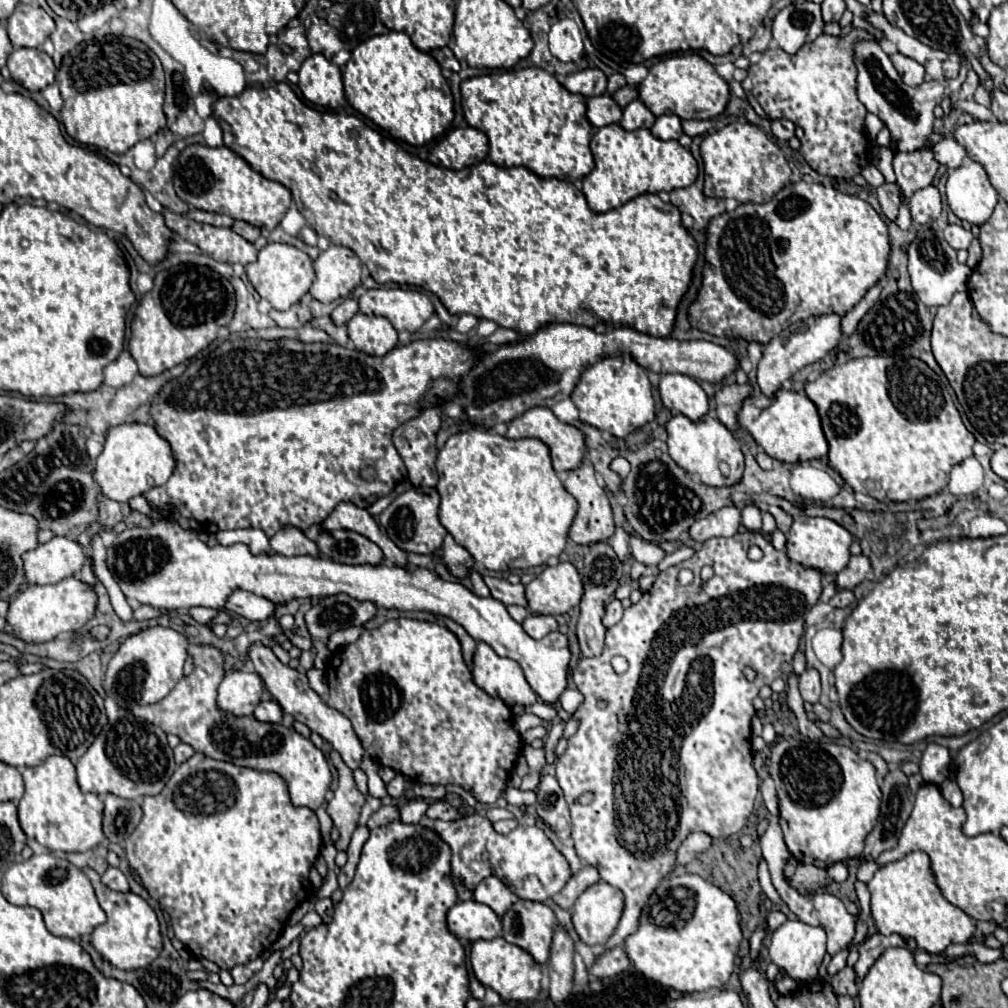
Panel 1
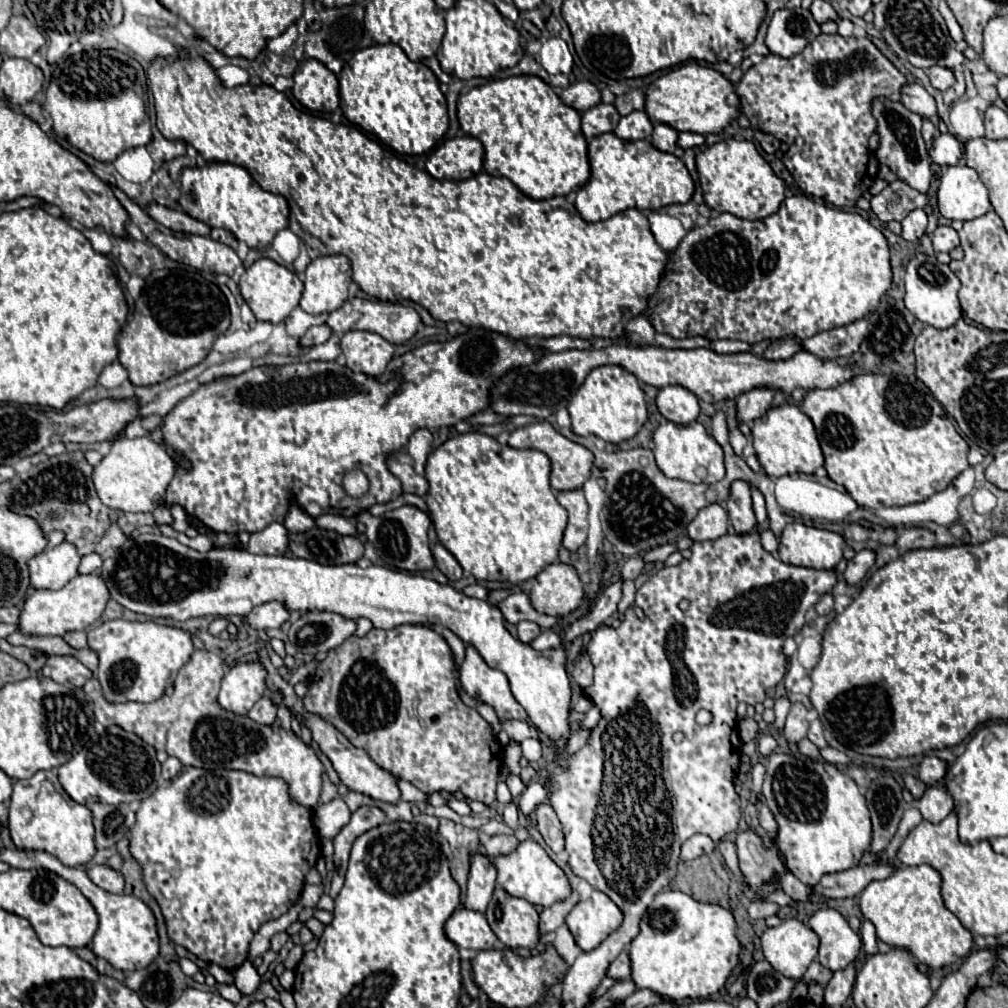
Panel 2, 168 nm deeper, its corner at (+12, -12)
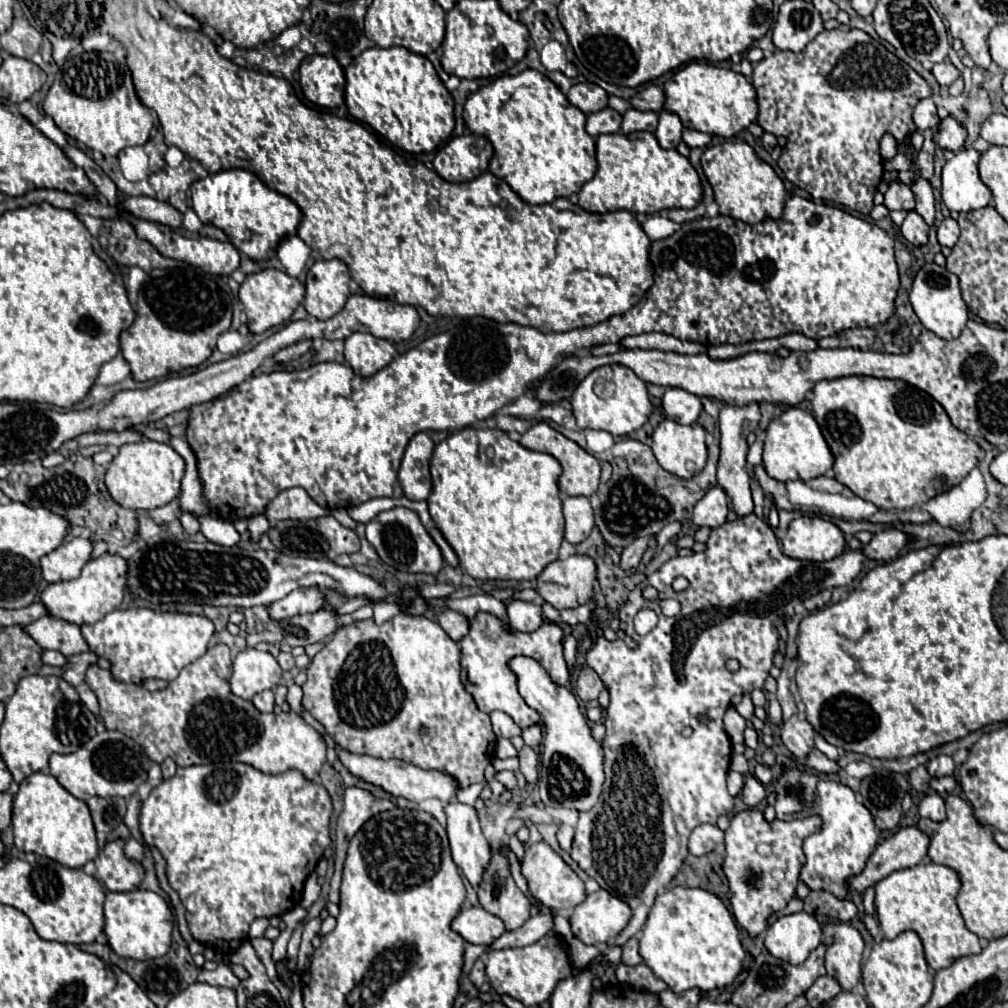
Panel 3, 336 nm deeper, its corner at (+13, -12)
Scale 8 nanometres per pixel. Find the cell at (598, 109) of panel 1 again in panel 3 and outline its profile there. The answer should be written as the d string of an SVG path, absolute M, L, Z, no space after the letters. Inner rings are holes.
M606 107L598 113L590 113L588 121L586 121L586 131L592 137L598 137L602 133L616 133L620 131L620 123L622 123L622 115L616 113L614 109Z

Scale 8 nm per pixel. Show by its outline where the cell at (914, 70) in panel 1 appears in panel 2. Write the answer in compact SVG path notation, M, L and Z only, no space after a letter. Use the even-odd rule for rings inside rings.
M909 81L907 85L903 85L901 103L903 103L909 111L919 113L921 117L933 117L933 115L937 113L933 97L931 97L919 83L913 83L913 81Z

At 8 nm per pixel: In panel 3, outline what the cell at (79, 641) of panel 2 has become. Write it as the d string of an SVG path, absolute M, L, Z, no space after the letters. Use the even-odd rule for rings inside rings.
M42 617L28 625L30 637L44 649L56 649L62 655L78 655L88 651L86 639L80 635L80 627L58 617Z

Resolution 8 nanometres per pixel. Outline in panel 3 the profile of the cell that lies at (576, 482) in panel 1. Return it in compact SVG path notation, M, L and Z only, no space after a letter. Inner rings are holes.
M568 497L564 499L564 519L566 519L566 541L572 545L582 543L592 527L594 527L594 513L590 501L586 497Z

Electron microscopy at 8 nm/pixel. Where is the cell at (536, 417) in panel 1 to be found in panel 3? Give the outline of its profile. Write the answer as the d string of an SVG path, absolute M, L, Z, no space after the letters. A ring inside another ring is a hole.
M538 421L534 427L530 427L520 443L526 447L526 449L532 449L532 451L542 451L542 453L548 453L552 457L556 457L564 469L562 477L560 477L560 491L564 495L584 495L584 497L590 497L598 491L598 485L600 485L600 461L590 455L588 451L584 451L580 445L576 445L574 441L570 441L568 437L564 437L562 433L558 433L556 429L552 429L548 423L544 421Z

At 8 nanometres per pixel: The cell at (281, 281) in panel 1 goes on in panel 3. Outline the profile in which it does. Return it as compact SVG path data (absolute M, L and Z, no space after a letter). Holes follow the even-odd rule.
M264 269L260 273L252 273L240 285L240 301L244 303L244 313L250 319L246 321L250 333L264 333L270 327L282 325L286 319L292 317L302 299L304 299L304 285L278 269Z

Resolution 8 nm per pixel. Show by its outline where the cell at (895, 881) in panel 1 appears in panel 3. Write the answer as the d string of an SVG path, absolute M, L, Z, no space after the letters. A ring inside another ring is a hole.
M918 863L916 867L894 871L876 883L876 911L884 937L894 939L902 931L916 931L924 943L926 961L932 969L950 967L956 959L982 951L978 937L966 929L956 905L960 877L954 869L938 863Z

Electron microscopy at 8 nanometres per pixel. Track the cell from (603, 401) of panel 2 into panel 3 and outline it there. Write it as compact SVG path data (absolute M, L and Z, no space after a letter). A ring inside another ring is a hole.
M606 365L594 369L572 393L572 411L578 427L582 429L604 429L614 437L628 435L640 429L652 413L648 389L636 373L624 365Z

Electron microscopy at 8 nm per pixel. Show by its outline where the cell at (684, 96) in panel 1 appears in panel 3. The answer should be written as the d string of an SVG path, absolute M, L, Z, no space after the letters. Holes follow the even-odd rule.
M688 63L674 73L672 79L664 85L666 93L666 111L676 113L684 127L704 131L720 137L734 137L736 133L748 129L750 123L758 117L758 101L754 85L732 69L708 65L708 63Z

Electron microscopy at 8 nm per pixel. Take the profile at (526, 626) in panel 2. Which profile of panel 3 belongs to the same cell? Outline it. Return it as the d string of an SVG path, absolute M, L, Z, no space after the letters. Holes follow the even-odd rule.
M514 599L506 605L506 611L508 611L510 625L518 631L524 631L524 633L532 633L544 623L542 605L532 603L532 601Z

